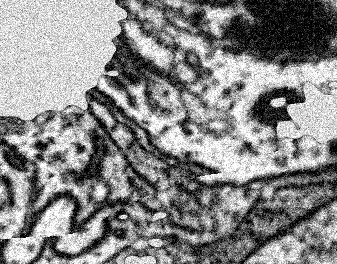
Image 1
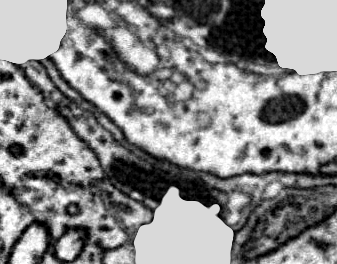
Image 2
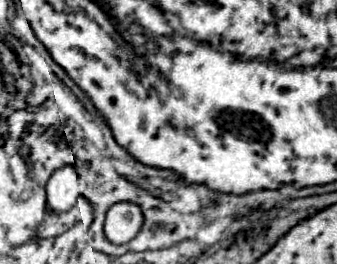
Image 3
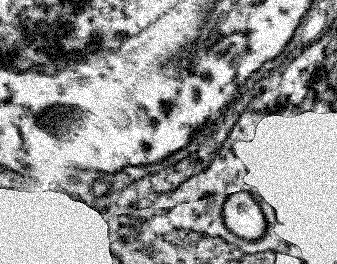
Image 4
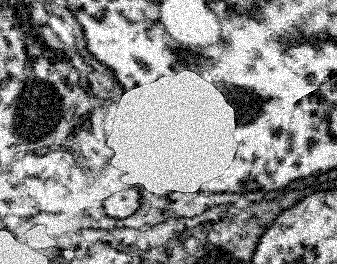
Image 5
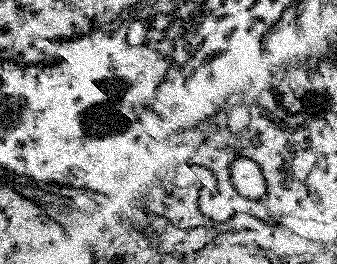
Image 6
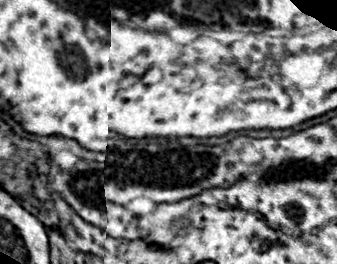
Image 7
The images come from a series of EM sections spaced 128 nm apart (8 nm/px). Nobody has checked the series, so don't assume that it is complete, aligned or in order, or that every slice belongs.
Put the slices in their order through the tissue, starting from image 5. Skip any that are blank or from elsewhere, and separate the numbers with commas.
5, 6, 3, 4, 1, 2, 7

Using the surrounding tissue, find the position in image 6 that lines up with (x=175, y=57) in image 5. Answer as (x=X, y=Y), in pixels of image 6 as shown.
(x=165, y=64)

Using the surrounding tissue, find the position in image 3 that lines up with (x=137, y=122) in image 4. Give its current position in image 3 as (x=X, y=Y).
(x=201, y=145)

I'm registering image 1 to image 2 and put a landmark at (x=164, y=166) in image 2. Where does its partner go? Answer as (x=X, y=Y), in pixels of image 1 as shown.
(x=173, y=159)

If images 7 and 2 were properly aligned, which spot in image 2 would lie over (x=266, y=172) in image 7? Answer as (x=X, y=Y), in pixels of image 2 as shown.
(x=53, y=126)

